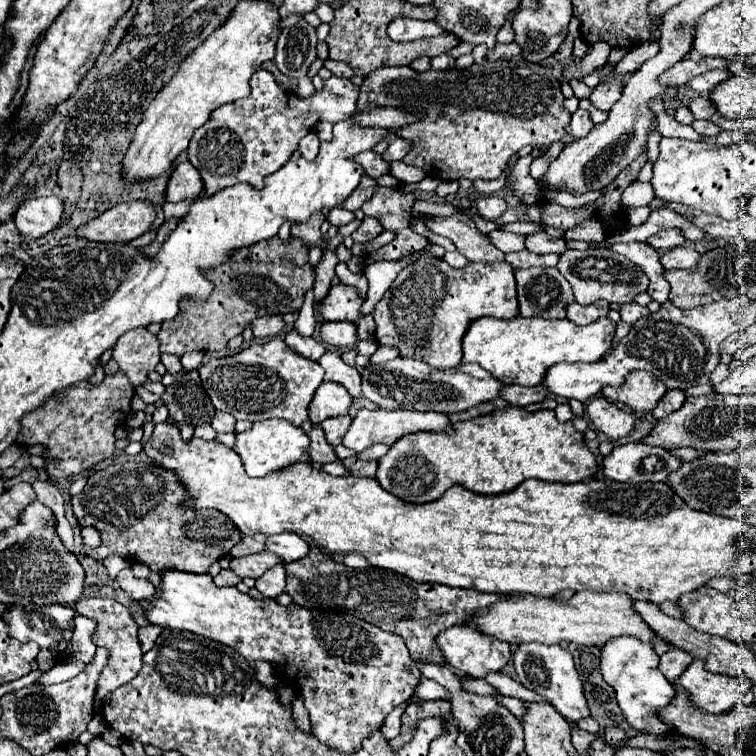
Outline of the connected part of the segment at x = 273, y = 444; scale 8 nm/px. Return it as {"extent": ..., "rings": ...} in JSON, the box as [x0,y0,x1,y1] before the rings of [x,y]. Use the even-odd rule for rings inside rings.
{"extent":[233,419,309,477],"rings":[[[283,419],[255,421],[251,429],[247,429],[245,433],[239,433],[235,437],[237,437],[237,441],[235,441],[233,449],[243,459],[243,465],[245,465],[245,471],[249,477],[265,477],[269,471],[277,471],[281,467],[287,467],[287,465],[299,463],[299,461],[309,461],[307,433],[301,427],[285,423]]]}

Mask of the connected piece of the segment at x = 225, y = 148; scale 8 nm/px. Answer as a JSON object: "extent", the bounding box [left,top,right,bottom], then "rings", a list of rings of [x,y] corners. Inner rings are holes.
{"extent":[187,69,359,195],"rings":[[[265,69],[255,71],[251,77],[251,95],[237,103],[221,105],[217,111],[213,111],[209,121],[193,135],[193,139],[189,143],[187,159],[199,171],[199,175],[203,179],[203,193],[213,195],[219,189],[231,187],[235,183],[249,183],[253,189],[261,189],[263,179],[267,175],[275,173],[277,169],[281,169],[289,161],[289,157],[297,149],[299,139],[303,135],[307,135],[317,121],[337,123],[337,121],[349,119],[357,109],[357,97],[359,97],[359,89],[349,79],[329,77],[325,81],[325,87],[321,91],[317,91],[313,97],[299,99],[295,93],[289,95],[283,89],[279,89],[271,71],[265,71]]]}

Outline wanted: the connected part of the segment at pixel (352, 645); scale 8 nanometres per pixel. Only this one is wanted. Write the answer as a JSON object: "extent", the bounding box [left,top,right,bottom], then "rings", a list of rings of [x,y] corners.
{"extent":[135,569,421,751],"rings":[[[169,569],[161,575],[161,591],[157,591],[153,597],[139,599],[135,603],[141,607],[145,619],[151,625],[159,625],[163,629],[173,631],[191,631],[213,641],[231,645],[249,661],[249,665],[255,665],[255,661],[259,659],[269,661],[285,683],[295,687],[295,691],[303,693],[305,707],[311,717],[311,731],[315,733],[315,737],[327,747],[339,751],[359,751],[361,739],[365,739],[369,731],[381,727],[385,717],[401,701],[409,699],[421,681],[421,673],[417,671],[407,651],[407,645],[399,635],[391,635],[389,631],[379,629],[377,625],[371,625],[363,619],[345,613],[317,609],[309,611],[293,603],[283,607],[269,597],[257,601],[237,591],[235,587],[217,587],[213,583],[213,577],[207,573],[197,575]]]}

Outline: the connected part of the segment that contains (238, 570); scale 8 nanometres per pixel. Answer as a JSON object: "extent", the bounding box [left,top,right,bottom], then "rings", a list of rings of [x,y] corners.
{"extent":[229,551,281,579],"rings":[[[261,551],[261,553],[255,553],[255,555],[247,555],[247,557],[239,557],[239,559],[231,559],[229,563],[229,569],[239,575],[241,579],[243,577],[261,577],[265,569],[273,567],[281,563],[281,559],[277,559],[275,555],[269,555],[269,551]]]}

